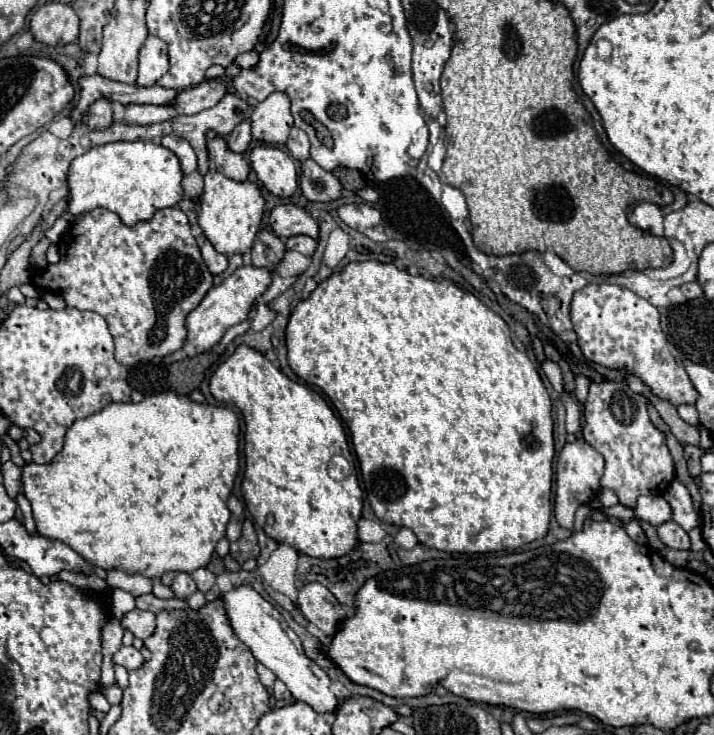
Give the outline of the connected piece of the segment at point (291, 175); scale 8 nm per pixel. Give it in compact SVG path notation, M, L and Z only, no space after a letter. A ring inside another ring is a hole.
M256 146L250 152L250 164L258 180L276 196L288 198L298 188L298 174L294 160L280 148Z

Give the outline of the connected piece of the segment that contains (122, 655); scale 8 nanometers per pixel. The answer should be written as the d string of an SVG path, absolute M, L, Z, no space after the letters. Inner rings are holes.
M122 646L122 648L112 656L112 662L124 666L126 670L135 670L142 665L144 660L142 660L142 654L140 654L134 646Z

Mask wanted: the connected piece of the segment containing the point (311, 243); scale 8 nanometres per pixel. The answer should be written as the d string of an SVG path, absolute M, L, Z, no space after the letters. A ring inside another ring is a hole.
M304 234L290 236L290 238L284 240L284 244L286 244L288 250L296 250L296 252L300 252L304 256L312 256L314 250L316 250L316 240L310 238L310 236L304 236Z

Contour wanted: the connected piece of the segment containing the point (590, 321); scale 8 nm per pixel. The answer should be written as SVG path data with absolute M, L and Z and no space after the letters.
M588 284L574 294L570 304L570 320L578 336L578 346L588 360L598 362L610 370L624 370L626 374L638 376L652 390L654 396L660 396L662 400L668 400L672 404L694 404L698 400L698 390L694 388L684 370L684 360L680 352L668 342L666 334L660 328L658 308L652 306L648 300L640 298L638 294L622 286Z

